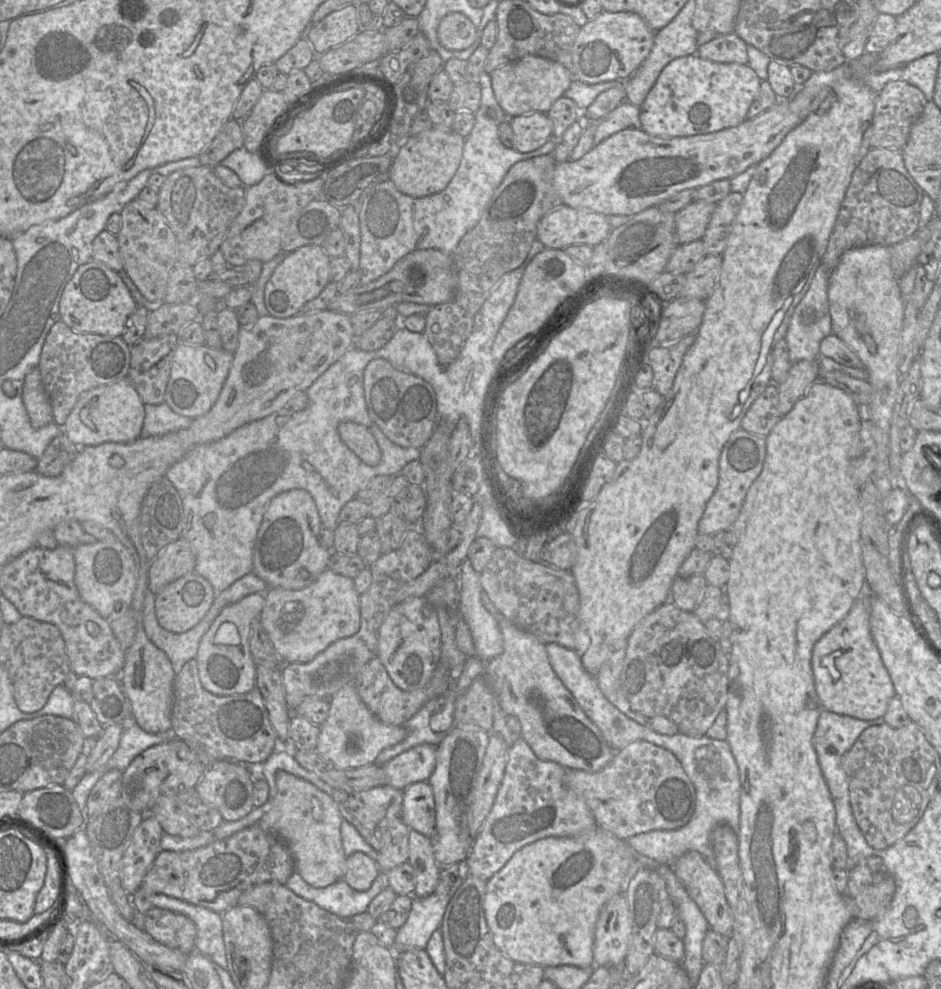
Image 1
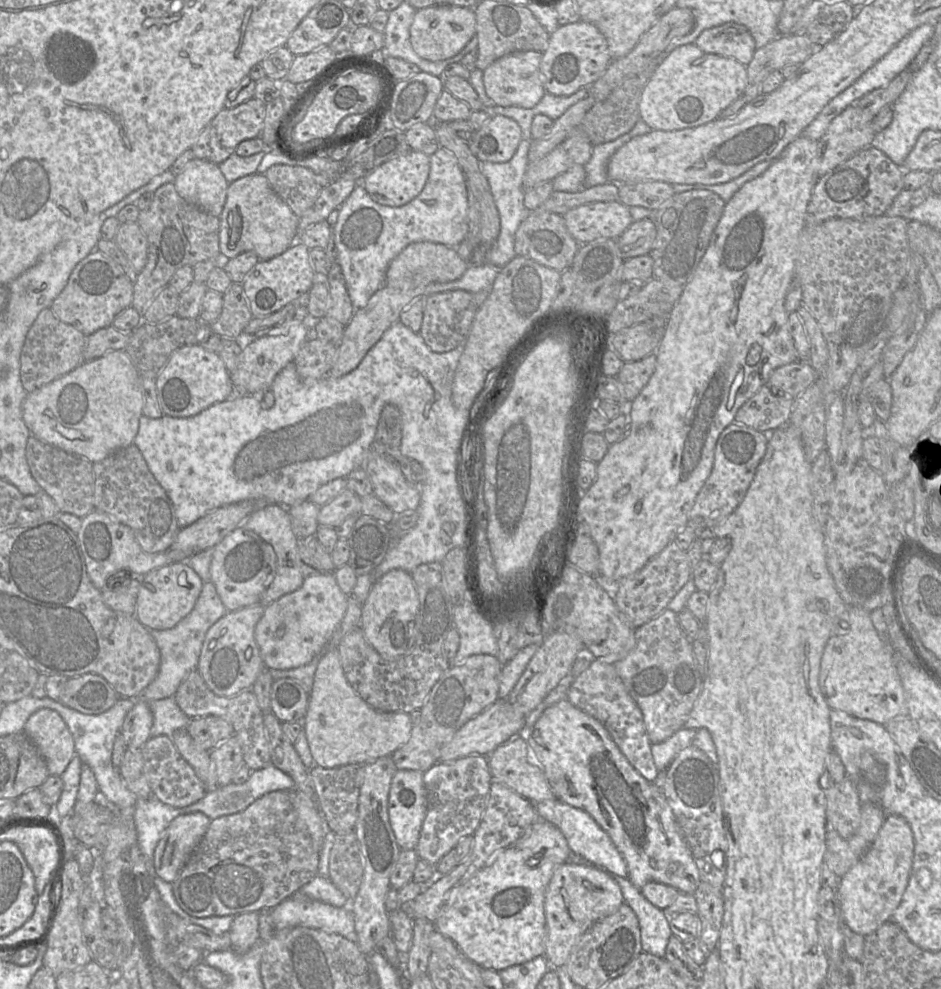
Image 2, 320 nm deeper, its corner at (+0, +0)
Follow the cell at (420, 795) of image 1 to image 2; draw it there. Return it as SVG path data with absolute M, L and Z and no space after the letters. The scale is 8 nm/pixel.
M396 770L389 790L388 816L400 849L415 849L426 816L422 772Z

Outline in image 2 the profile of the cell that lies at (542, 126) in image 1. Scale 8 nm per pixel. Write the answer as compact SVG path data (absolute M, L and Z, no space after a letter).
M492 115L467 141L480 161L508 162L515 154L522 132L518 123L503 115Z

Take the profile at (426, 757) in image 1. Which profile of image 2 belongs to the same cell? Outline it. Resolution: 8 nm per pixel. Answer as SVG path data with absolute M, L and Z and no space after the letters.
M498 698L477 716L467 721L440 752L440 762L455 761L468 756L487 756L507 742L524 727L527 715L513 707L507 699Z

